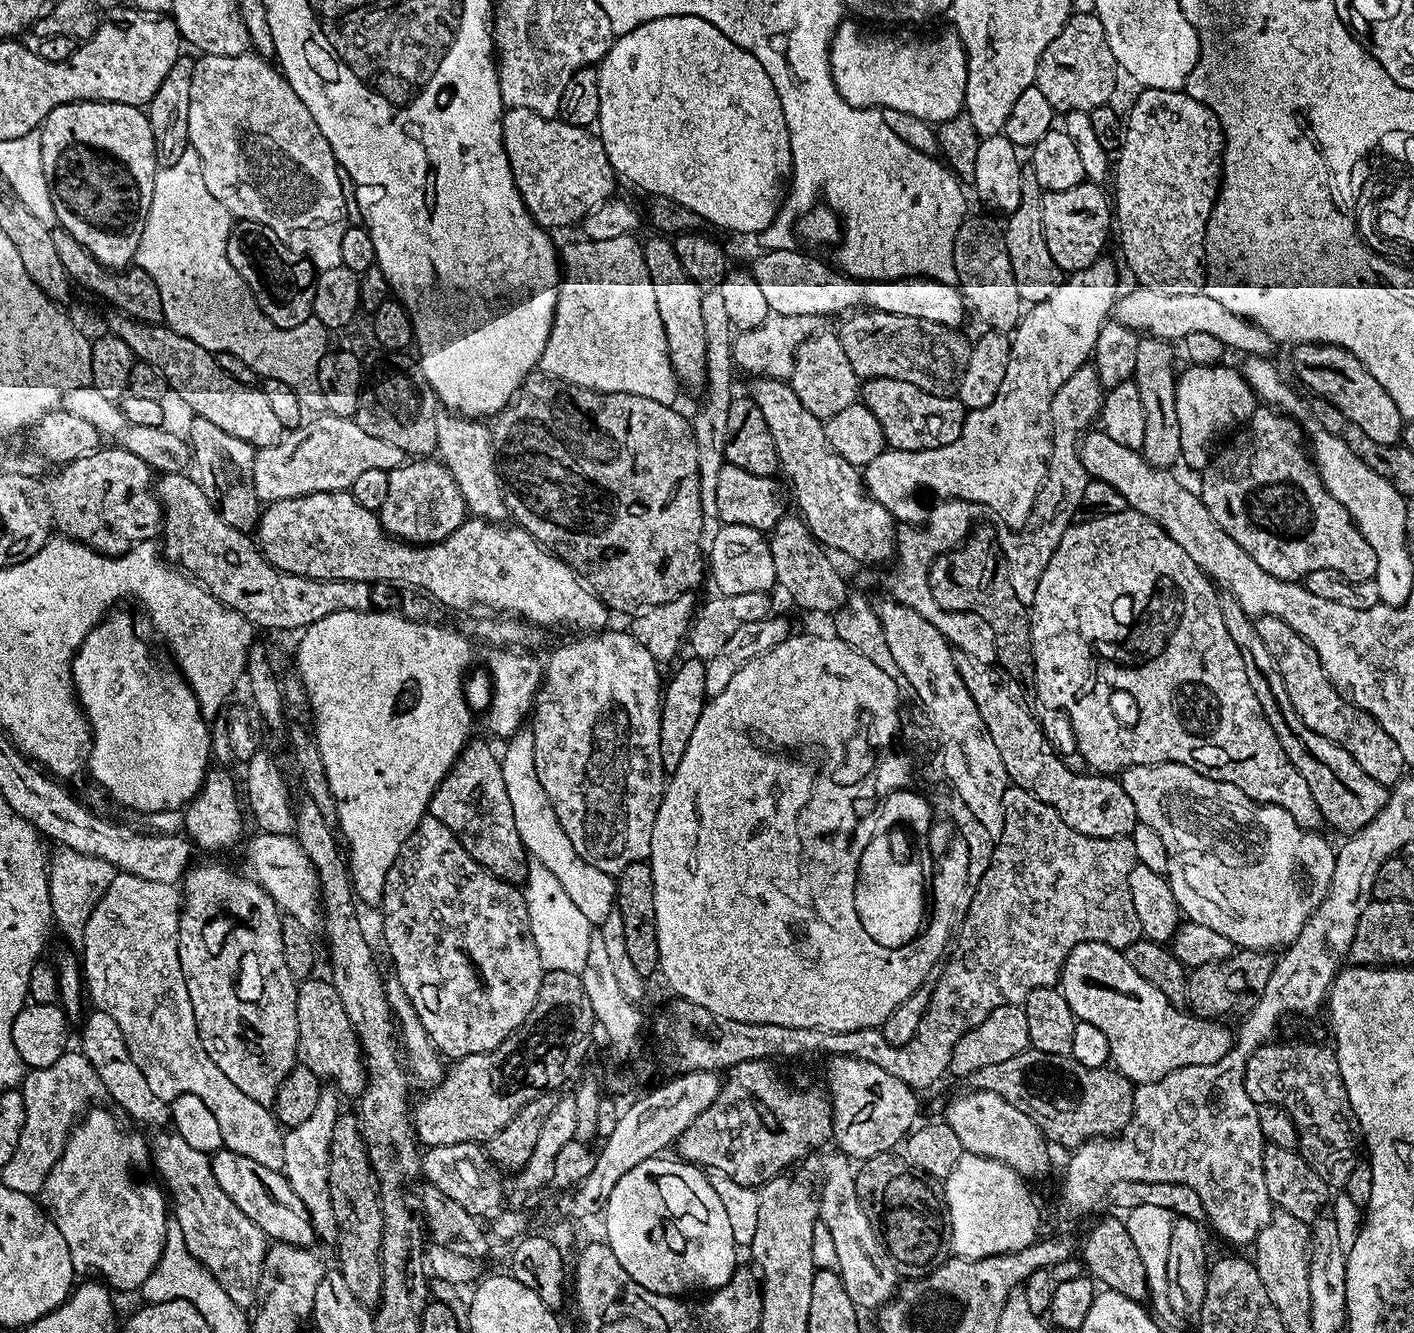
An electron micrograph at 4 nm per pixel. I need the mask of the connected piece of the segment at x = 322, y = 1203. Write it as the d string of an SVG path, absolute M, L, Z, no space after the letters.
M323 1087L314 1110L304 1122L285 1131L283 1142L282 1171L293 1186L294 1192L298 1194L298 1198L302 1199L306 1206L311 1216L312 1228L321 1241L335 1241L339 1235L329 1188L330 1142L333 1140L334 1126L339 1120L341 1111L338 1098L340 1099L339 1093L333 1087Z

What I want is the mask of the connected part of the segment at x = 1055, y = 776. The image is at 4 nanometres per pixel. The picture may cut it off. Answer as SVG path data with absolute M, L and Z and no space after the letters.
M962 651L955 653L955 660L966 690L973 698L990 738L998 746L1006 774L1015 787L1024 788L1042 802L1054 806L1054 810L1062 814L1066 826L1078 830L1078 834L1094 838L1133 835L1132 831L1138 828L1134 802L1130 802L1130 794L1126 794L1119 779L1112 777L1111 780L1104 776L1108 774L1083 776L1080 772L1071 772L1052 749L1051 742L1044 737L1031 710L1016 697L1018 685L1010 674L1006 674L999 666L978 662Z

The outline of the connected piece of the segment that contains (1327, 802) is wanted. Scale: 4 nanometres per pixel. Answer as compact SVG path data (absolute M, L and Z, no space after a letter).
M1235 606L1224 608L1226 630L1230 630L1230 638L1234 638L1234 646L1238 646L1238 654L1242 654L1242 663L1246 665L1246 678L1250 678L1250 686L1258 698L1258 706L1262 706L1262 714L1270 722L1274 734L1278 734L1278 742L1282 742L1282 750L1286 750L1288 760L1306 778L1306 786L1310 786L1310 794L1314 794L1316 809L1320 811L1323 823L1337 828L1343 834L1361 832L1386 806L1389 789L1383 784L1374 782L1342 746L1322 738L1322 734L1314 734L1302 718L1294 711L1294 702L1290 702L1290 694L1286 694L1286 686L1282 682L1282 674L1270 654L1266 650L1266 642L1258 638L1253 617L1245 616L1242 609Z

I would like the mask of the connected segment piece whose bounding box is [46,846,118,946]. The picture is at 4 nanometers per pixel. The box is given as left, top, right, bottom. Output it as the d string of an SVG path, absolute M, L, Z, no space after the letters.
M57 847L51 853L47 864L48 876L46 882L50 886L50 902L52 903L52 918L56 926L70 943L83 945L86 922L90 914L96 911L96 903L110 886L110 882L118 875L118 869L102 858L94 858L82 854L73 848Z

